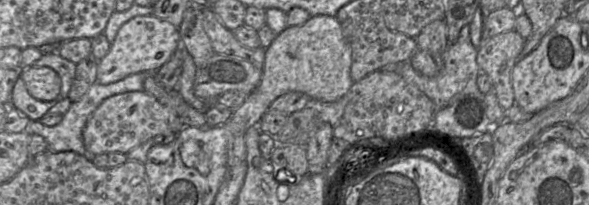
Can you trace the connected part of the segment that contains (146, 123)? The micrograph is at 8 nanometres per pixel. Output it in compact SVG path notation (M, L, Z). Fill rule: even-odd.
M132 91L102 101L87 120L82 134L85 148L95 156L111 152L127 154L159 134L177 134L183 127L174 110L144 91Z

